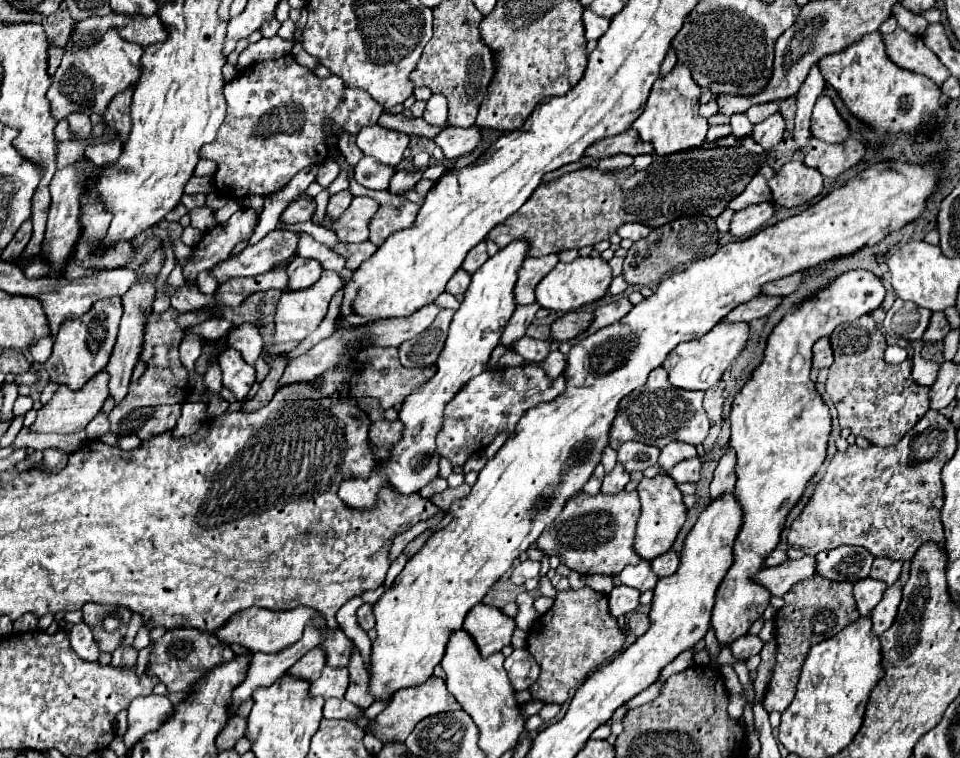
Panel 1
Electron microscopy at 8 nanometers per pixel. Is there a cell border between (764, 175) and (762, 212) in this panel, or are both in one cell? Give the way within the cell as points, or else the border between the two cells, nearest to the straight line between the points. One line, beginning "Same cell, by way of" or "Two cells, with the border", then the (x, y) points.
Two cells, with the border (736, 212), (740, 211), (741, 209), (749, 208), (751, 205), (771, 200)

